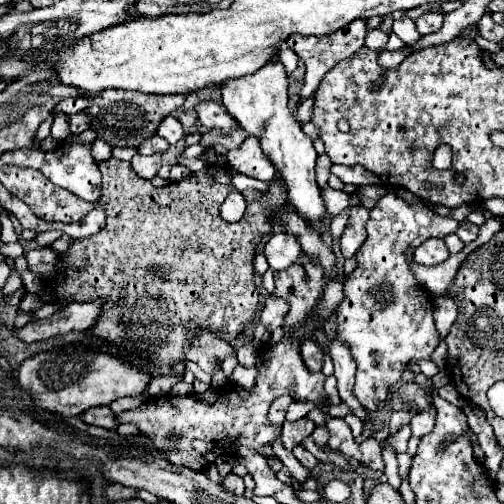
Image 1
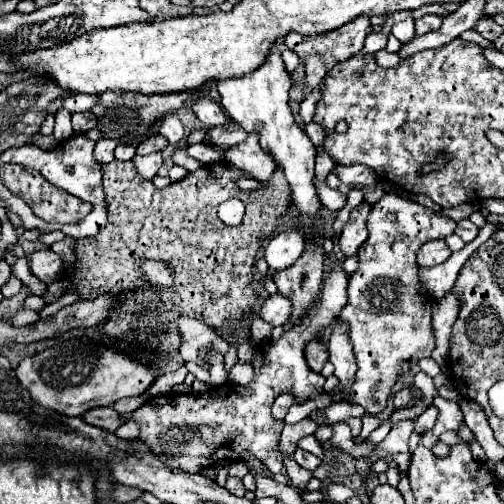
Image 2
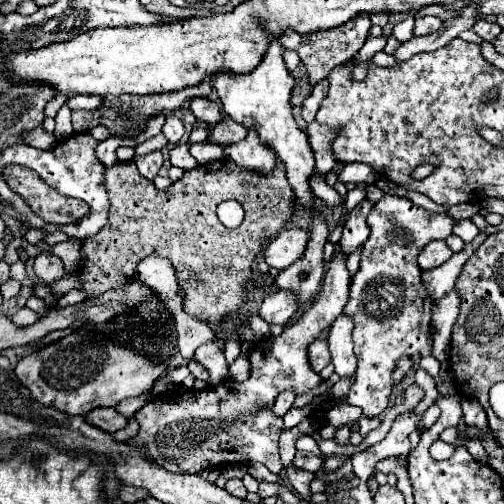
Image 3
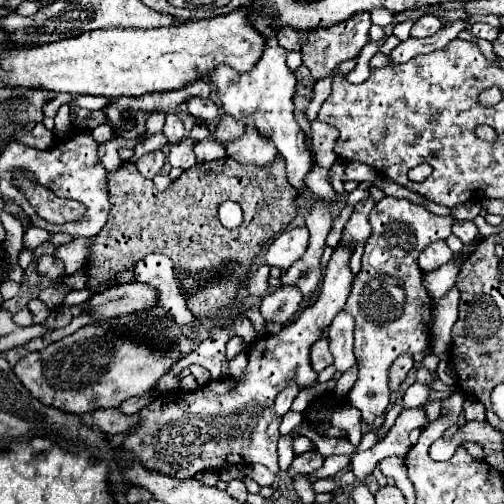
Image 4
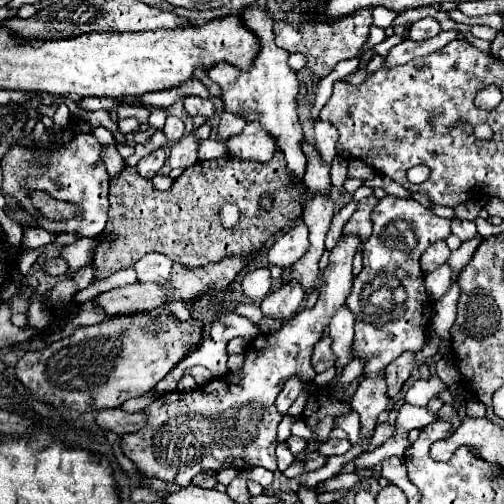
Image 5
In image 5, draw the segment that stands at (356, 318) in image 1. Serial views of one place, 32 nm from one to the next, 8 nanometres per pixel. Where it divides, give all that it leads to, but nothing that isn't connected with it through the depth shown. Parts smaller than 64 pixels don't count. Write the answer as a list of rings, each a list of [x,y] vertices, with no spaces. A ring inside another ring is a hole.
[[[396,196],[382,198],[372,212],[372,220],[374,232],[362,244],[364,268],[354,278],[352,292],[346,300],[346,306],[356,316],[356,356],[366,358],[366,370],[352,400],[352,410],[360,416],[360,440],[352,444],[352,448],[344,456],[328,458],[326,466],[288,480],[288,488],[292,492],[298,492],[300,484],[316,488],[320,482],[336,476],[348,460],[354,460],[364,452],[362,444],[366,438],[372,436],[378,414],[390,404],[382,370],[402,352],[420,352],[426,344],[426,326],[432,320],[432,300],[424,288],[424,272],[418,262],[422,250],[426,250],[434,240],[450,236],[450,220],[436,216],[414,200]]]

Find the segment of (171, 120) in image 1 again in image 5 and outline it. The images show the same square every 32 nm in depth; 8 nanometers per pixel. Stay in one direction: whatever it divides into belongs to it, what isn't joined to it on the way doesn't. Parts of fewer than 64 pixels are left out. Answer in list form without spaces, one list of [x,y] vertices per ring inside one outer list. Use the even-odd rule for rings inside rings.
[[[168,116],[166,126],[164,126],[164,134],[170,142],[178,142],[184,136],[184,122],[178,116]]]

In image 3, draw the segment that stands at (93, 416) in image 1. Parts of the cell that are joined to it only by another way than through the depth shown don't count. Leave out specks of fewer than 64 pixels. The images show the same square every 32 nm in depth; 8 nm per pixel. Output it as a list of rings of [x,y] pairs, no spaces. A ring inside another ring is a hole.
[[[96,408],[88,414],[88,422],[104,432],[114,434],[114,432],[126,428],[128,418],[122,416],[120,412],[116,412],[116,408]]]

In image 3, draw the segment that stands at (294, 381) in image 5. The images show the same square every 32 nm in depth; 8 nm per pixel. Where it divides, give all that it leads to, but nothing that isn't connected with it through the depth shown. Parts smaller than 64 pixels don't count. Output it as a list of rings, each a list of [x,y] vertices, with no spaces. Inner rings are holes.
[[[284,390],[284,392],[280,392],[280,396],[278,396],[278,398],[276,398],[276,402],[274,402],[272,412],[274,412],[276,416],[280,416],[280,418],[282,418],[282,416],[292,408],[294,396],[296,396],[296,392],[294,392],[294,390]]]

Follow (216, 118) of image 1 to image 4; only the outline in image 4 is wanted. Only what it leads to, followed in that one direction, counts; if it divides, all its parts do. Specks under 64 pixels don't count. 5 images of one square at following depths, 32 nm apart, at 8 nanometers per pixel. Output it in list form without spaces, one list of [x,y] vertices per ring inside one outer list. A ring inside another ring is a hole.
[[[190,98],[186,100],[186,104],[188,104],[188,112],[194,118],[202,118],[206,124],[214,122],[214,118],[218,116],[218,106],[210,98]]]

